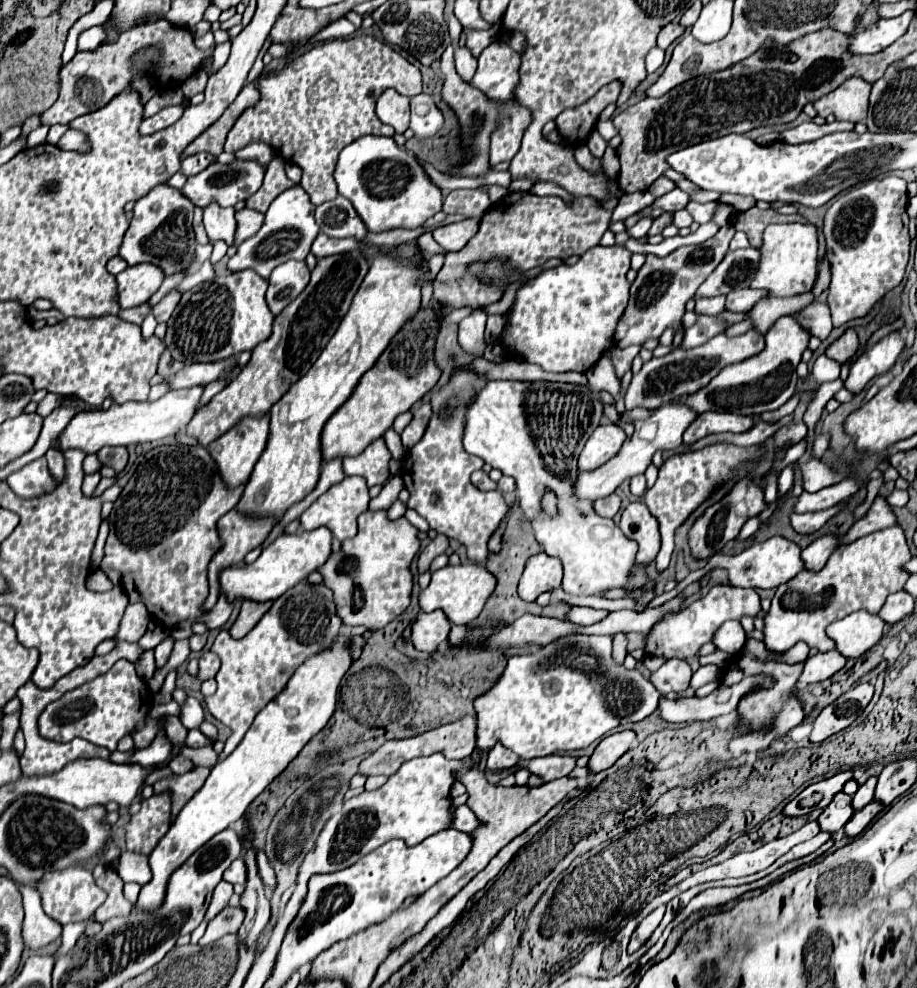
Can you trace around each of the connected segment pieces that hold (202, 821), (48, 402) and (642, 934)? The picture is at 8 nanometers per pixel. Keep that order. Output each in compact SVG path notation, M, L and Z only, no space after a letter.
M339 635L331 649L307 659L293 673L285 689L257 713L237 749L211 769L203 787L185 803L171 829L149 855L153 877L139 891L135 903L137 911L157 911L165 903L167 883L173 871L179 869L201 845L205 845L205 841L239 821L249 803L265 791L265 787L297 757L305 743L325 727L335 711L339 681L351 663L353 659L347 647L347 637Z
M47 393L47 397L39 403L39 407L37 407L37 411L39 411L39 415L49 415L55 407L59 407L59 403L61 403L61 395L55 395L55 393Z
M661 905L661 907L657 907L655 911L651 911L651 913L639 923L639 927L635 929L635 933L633 933L631 941L629 941L629 951L631 951L631 953L637 951L637 949L653 935L653 931L657 929L657 925L659 925L661 919L663 919L663 913L665 913L665 907Z

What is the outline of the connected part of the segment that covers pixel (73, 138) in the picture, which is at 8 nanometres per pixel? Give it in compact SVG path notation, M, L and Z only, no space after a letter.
M71 128L61 137L57 146L65 151L87 151L89 149L85 135Z

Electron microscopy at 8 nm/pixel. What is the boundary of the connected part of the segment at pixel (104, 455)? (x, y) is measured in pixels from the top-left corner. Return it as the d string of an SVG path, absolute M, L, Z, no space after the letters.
M103 447L97 453L97 457L103 465L113 467L117 473L127 465L127 449L125 447Z

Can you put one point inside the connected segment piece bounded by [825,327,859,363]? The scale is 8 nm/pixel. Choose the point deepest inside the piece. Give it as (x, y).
(841, 349)

